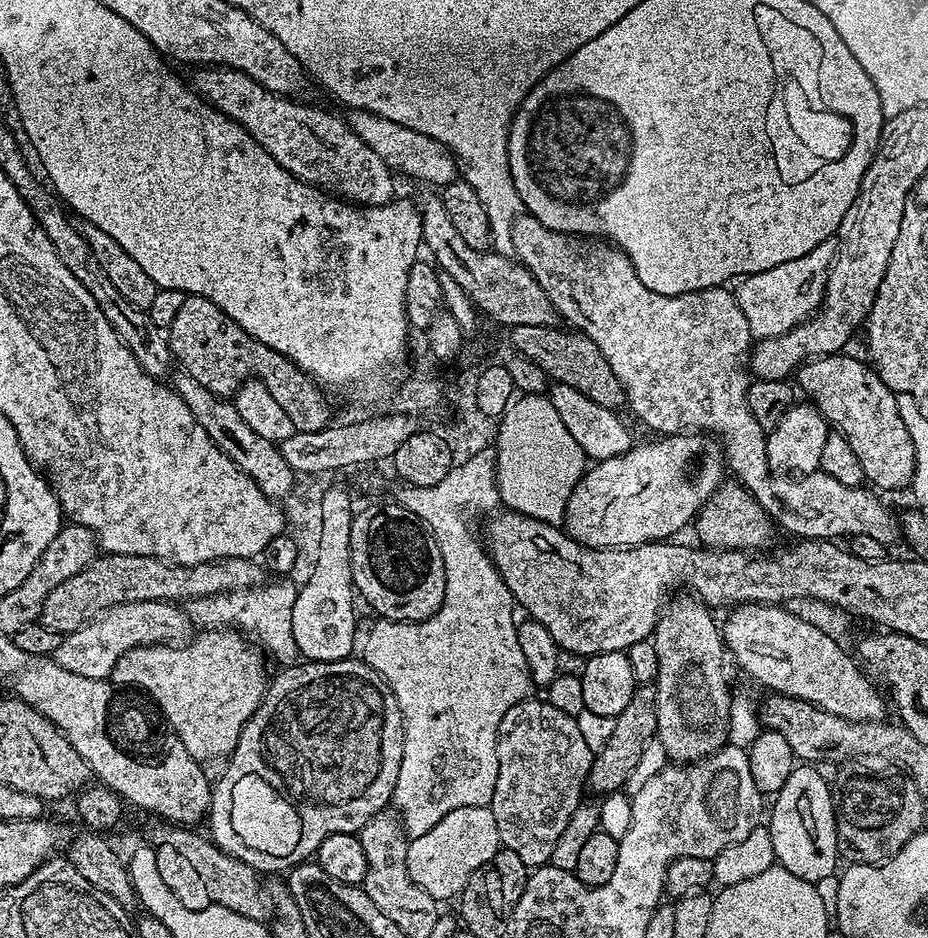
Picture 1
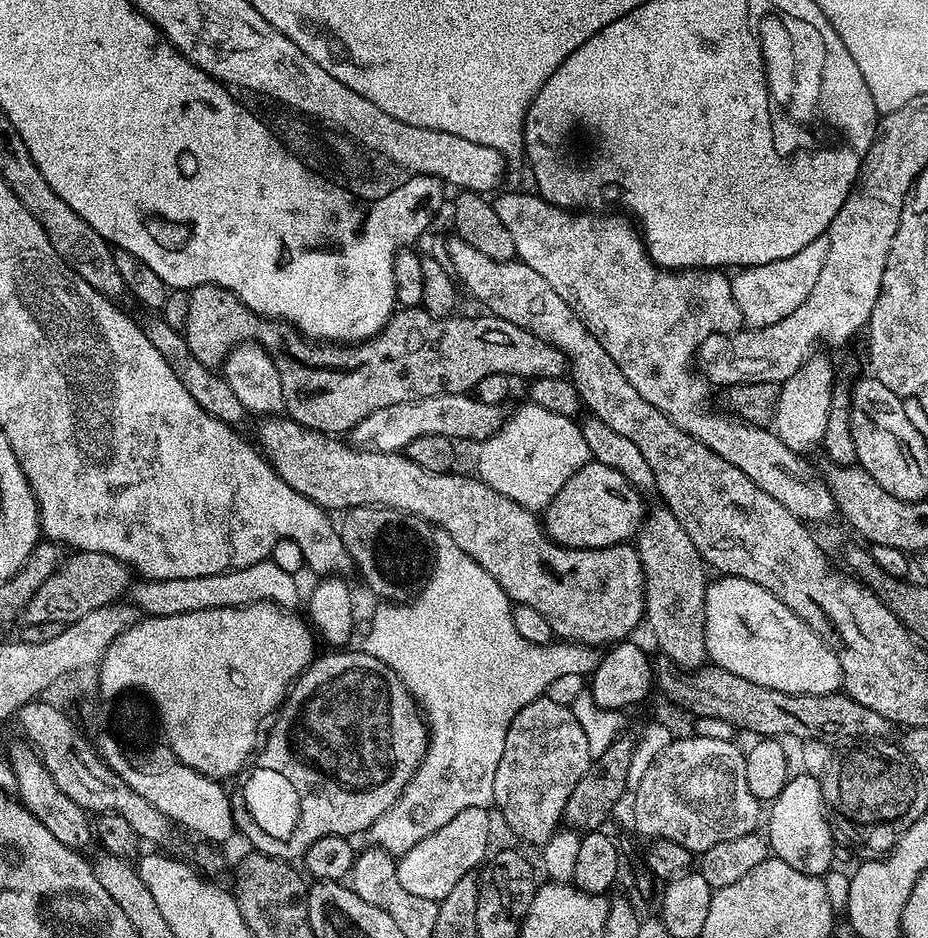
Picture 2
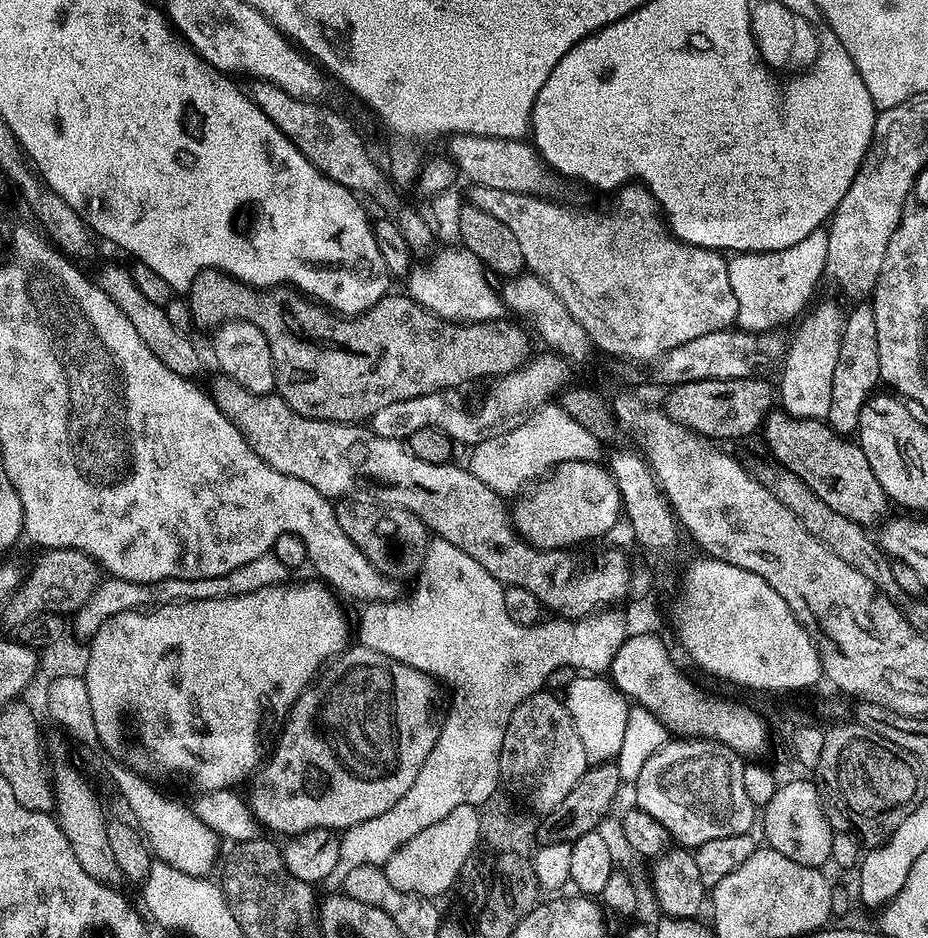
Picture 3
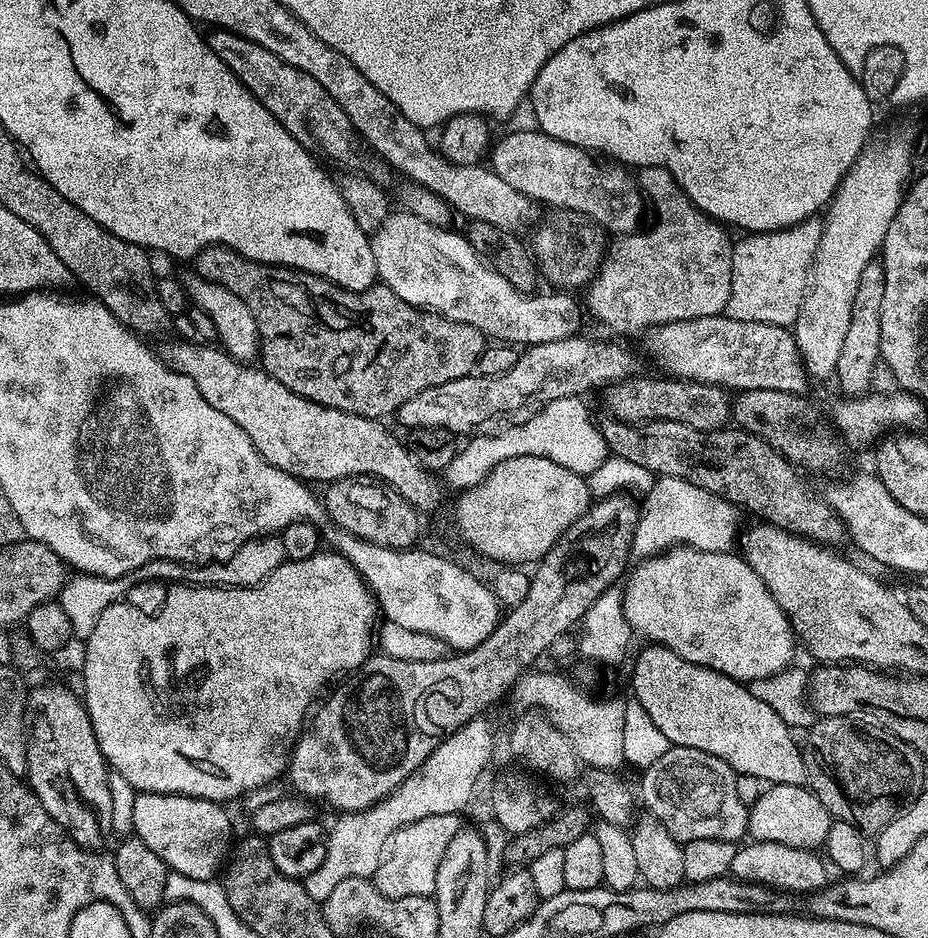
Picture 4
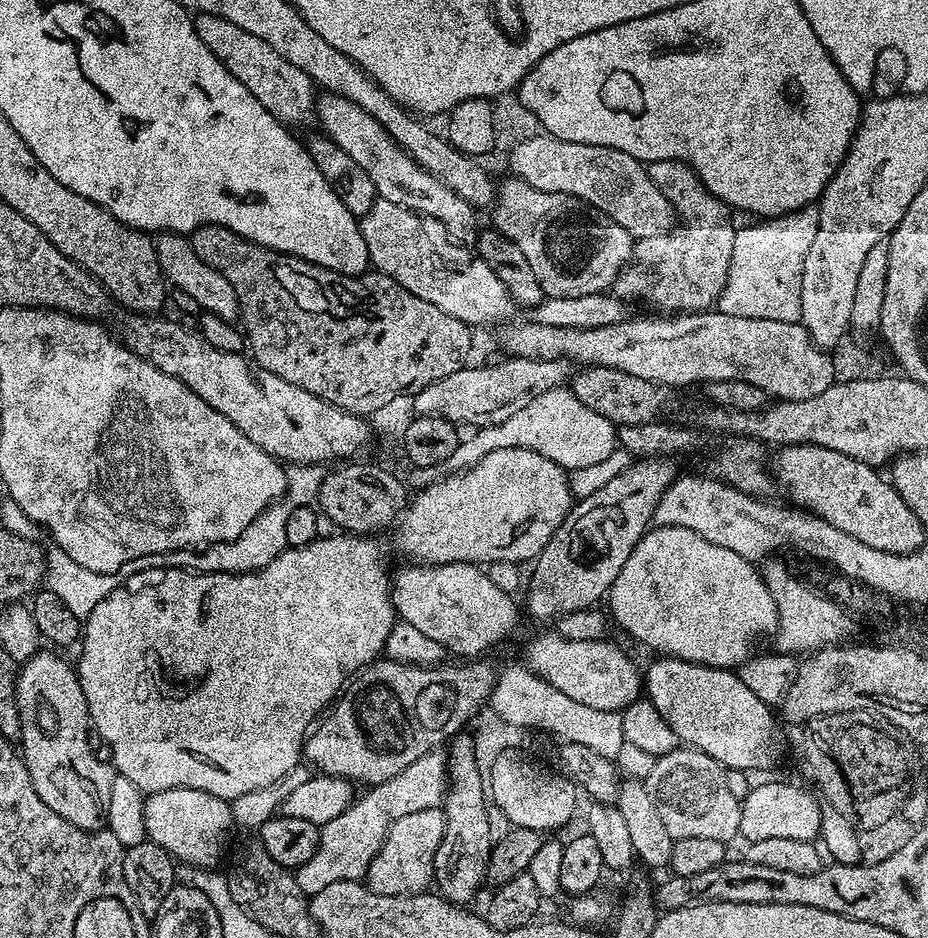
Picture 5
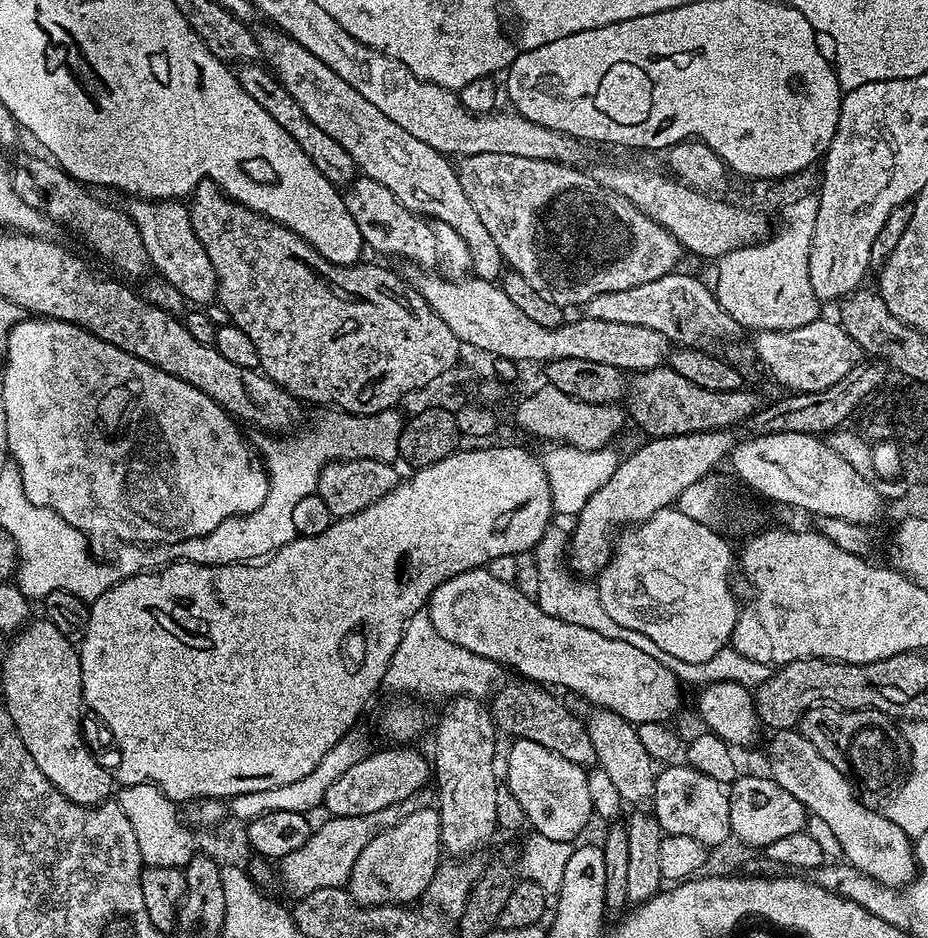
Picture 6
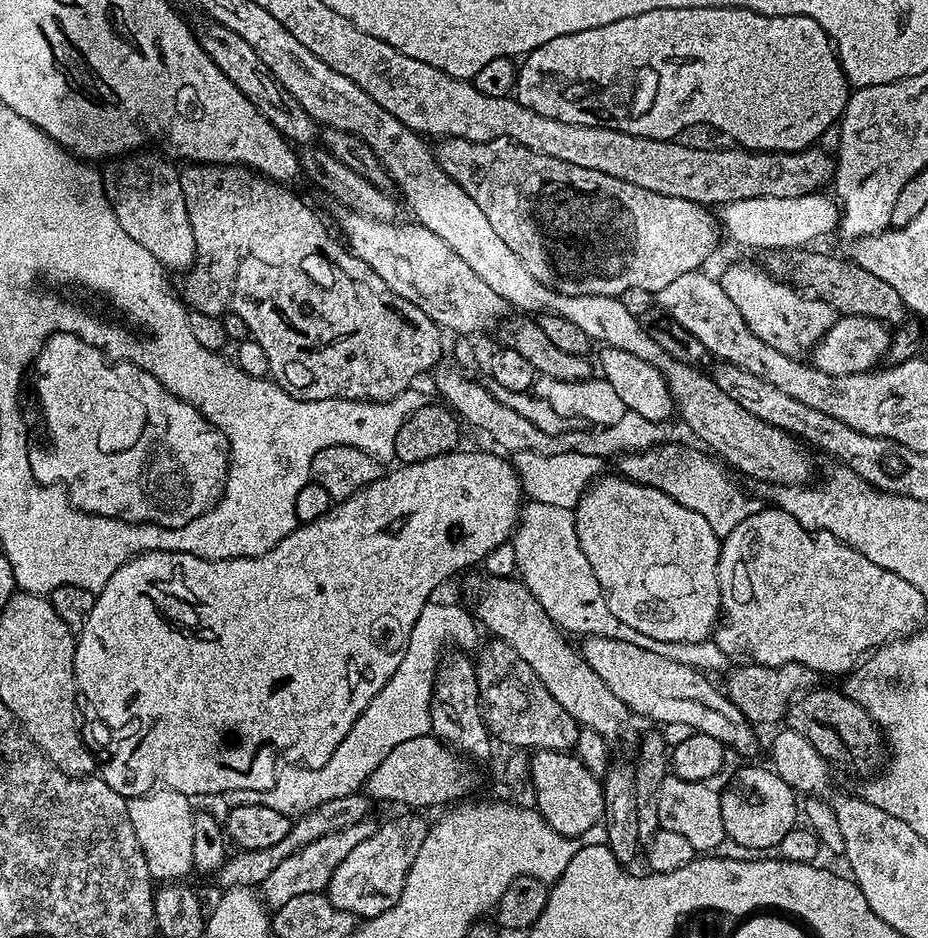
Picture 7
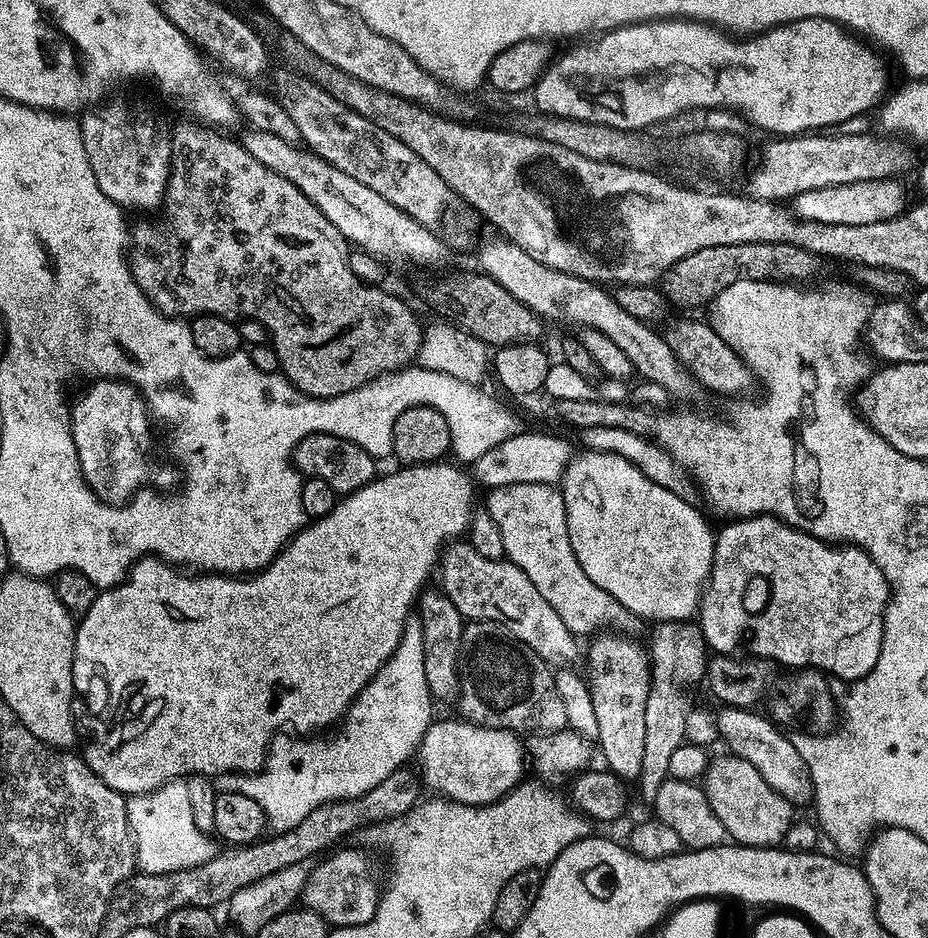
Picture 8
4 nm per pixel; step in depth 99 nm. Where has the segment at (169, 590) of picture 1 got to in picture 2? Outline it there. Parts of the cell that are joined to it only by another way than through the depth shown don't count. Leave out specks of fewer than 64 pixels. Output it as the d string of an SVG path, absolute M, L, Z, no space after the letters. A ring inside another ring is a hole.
M76 552L69 555L61 563L38 590L34 590L34 596L30 602L26 602L22 613L24 624L37 624L38 622L58 622L67 626L78 618L86 618L90 610L98 610L107 604L115 604L121 599L120 596L129 591L130 569L127 564L118 558L101 552Z

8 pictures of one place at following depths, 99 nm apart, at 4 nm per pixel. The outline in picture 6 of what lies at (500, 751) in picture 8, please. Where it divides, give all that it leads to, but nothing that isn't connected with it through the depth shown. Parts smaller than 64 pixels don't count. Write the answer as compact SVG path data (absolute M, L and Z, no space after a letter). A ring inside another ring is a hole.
M384 746L381 752L365 754L350 770L346 770L324 791L322 808L333 816L361 816L386 810L386 806L400 804L417 795L424 783L430 780L430 760L412 746Z

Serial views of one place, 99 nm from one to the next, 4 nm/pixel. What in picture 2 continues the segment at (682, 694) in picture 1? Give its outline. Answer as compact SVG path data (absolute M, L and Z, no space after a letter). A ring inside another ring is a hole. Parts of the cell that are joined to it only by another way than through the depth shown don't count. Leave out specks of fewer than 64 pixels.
M659 506L647 513L644 523L640 525L635 537L634 547L640 555L644 567L644 614L646 628L652 631L659 651L668 656L671 663L681 670L697 669L708 660L706 638L704 637L704 595L710 583L706 565L694 542L690 542L690 534L682 530L682 522L674 518L674 514L666 506Z

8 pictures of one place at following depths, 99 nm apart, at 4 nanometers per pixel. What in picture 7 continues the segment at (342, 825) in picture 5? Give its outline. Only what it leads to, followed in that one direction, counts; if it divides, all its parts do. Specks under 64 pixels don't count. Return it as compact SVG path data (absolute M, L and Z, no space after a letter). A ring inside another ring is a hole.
M369 818L354 826L346 826L342 830L326 834L322 838L302 846L294 854L290 854L290 858L280 862L271 872L270 878L264 880L262 899L265 905L269 909L275 910L286 906L286 902L290 902L290 898L298 898L298 894L324 892L334 870L338 870L338 864L342 862L342 858L346 858L346 854L350 854L350 850L354 850L354 846L358 846L358 842L366 842L366 838L370 838L370 834L376 832L378 824L374 820Z

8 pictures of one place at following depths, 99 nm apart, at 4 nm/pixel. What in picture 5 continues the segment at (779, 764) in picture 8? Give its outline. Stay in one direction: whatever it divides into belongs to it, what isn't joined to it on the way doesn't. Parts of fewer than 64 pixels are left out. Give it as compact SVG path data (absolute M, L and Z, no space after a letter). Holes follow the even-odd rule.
M475 564L412 566L392 584L392 605L403 623L422 630L449 653L476 658L500 644L516 628L516 604L509 593L490 582L487 571ZM549 630L529 642L523 659L530 671L550 682L554 690L562 690L562 694L574 698L574 702L582 702L582 706L591 706L594 710L622 713L634 701L641 699L642 672L618 645L607 640L571 640Z

